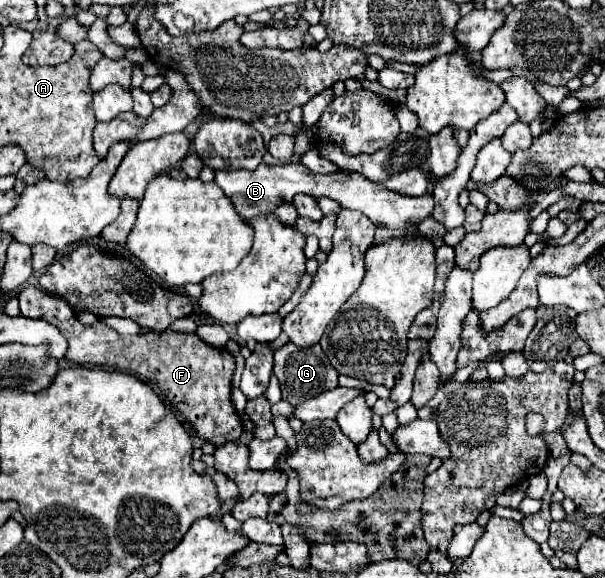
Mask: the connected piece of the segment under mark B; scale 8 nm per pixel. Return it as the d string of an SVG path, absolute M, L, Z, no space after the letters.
M261 163L253 171L215 171L215 183L225 191L225 195L231 199L233 207L239 211L243 219L251 219L255 215L269 215L273 213L279 205L291 203L293 195L305 193L313 197L331 197L343 207L353 207L361 213L365 213L375 225L387 225L391 229L401 229L409 237L415 237L415 231L407 227L407 221L415 223L417 227L425 217L433 213L433 197L431 195L421 195L421 197L407 197L407 195L397 195L395 191L389 191L387 187L381 187L377 183L371 183L359 173L347 173L347 171L337 171L329 175L319 175L309 171L301 163L287 163L287 165L265 165Z

